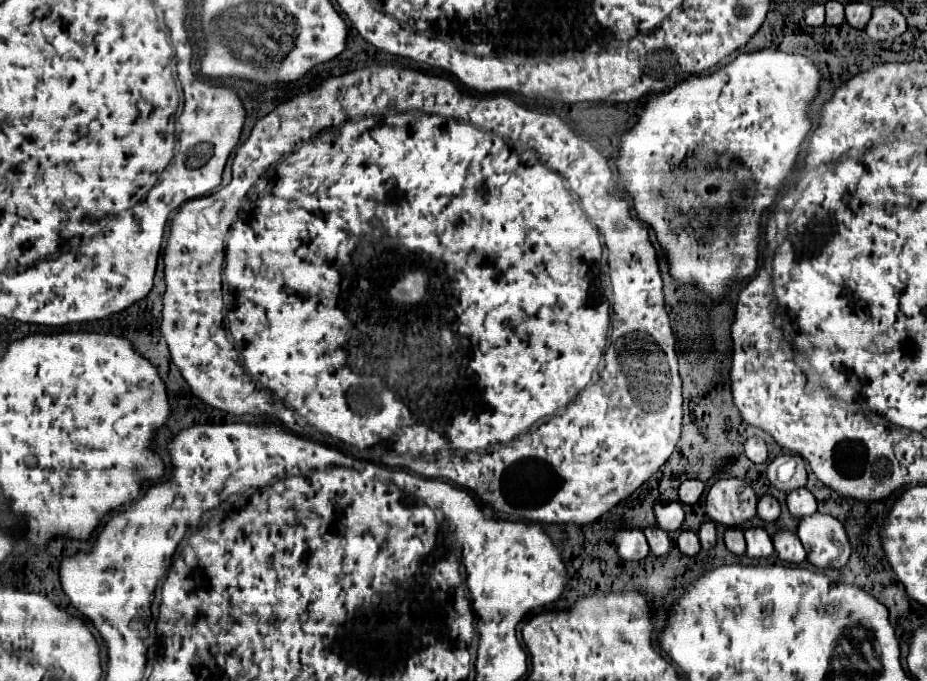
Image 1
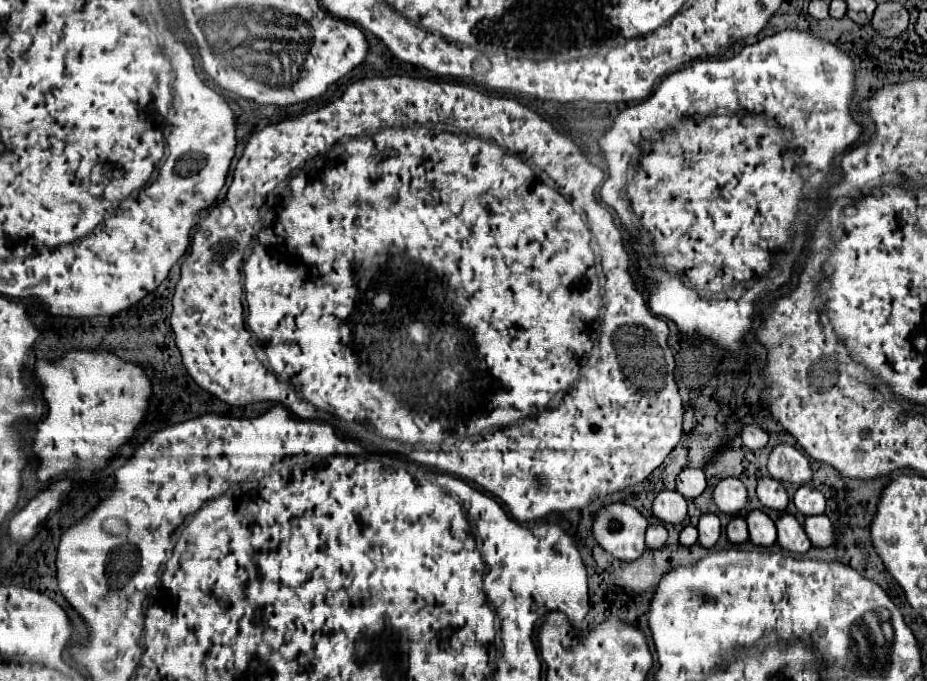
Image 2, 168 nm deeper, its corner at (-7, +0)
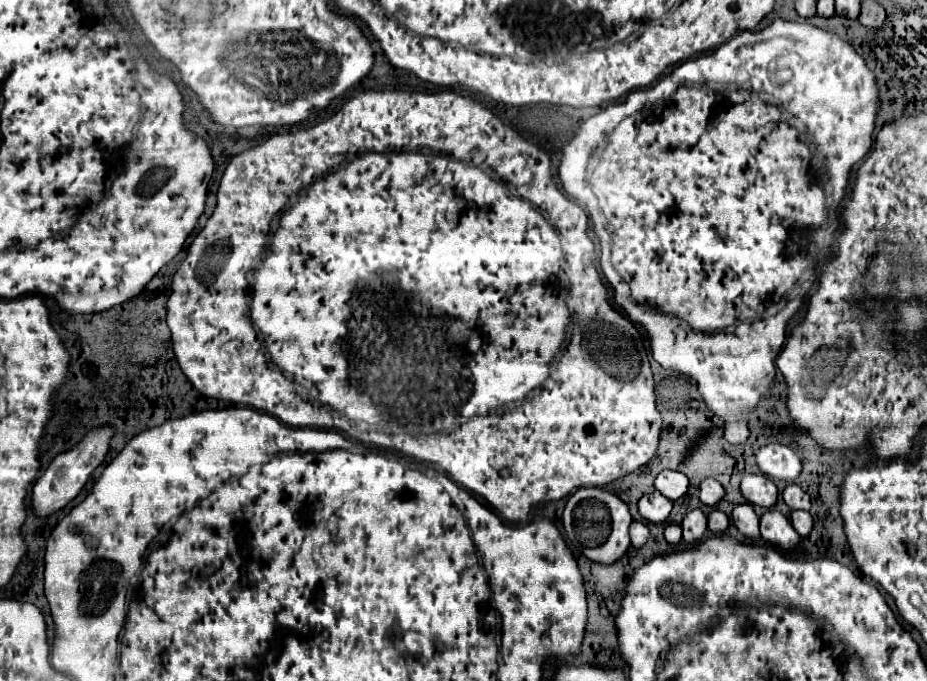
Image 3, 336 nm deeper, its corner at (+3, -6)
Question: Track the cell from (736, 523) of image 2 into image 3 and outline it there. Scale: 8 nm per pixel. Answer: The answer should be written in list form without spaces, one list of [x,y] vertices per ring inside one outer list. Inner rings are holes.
[[[719,509],[711,511],[709,517],[707,517],[707,521],[709,521],[707,525],[709,525],[709,529],[711,529],[713,533],[725,533],[727,527],[729,527],[729,517],[727,517],[723,511],[719,511]]]

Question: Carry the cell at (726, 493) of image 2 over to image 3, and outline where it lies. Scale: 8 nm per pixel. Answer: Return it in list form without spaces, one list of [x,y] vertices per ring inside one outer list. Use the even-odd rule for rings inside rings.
[[[703,479],[699,485],[699,499],[705,505],[717,505],[725,495],[725,489],[715,481],[715,479]]]

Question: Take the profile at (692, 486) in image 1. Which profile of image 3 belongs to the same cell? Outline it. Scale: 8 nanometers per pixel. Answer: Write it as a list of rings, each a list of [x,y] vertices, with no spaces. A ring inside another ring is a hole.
[[[661,471],[655,479],[657,491],[661,491],[671,501],[679,499],[687,491],[687,485],[689,485],[687,477],[679,471]]]

